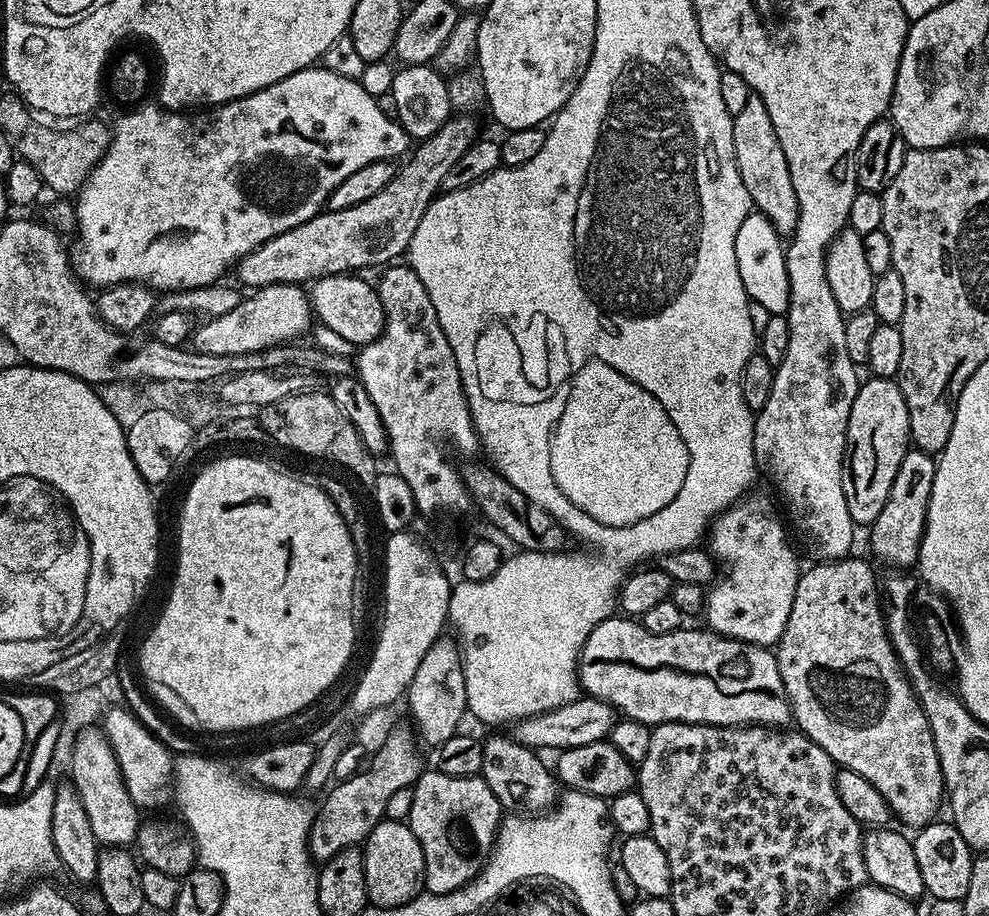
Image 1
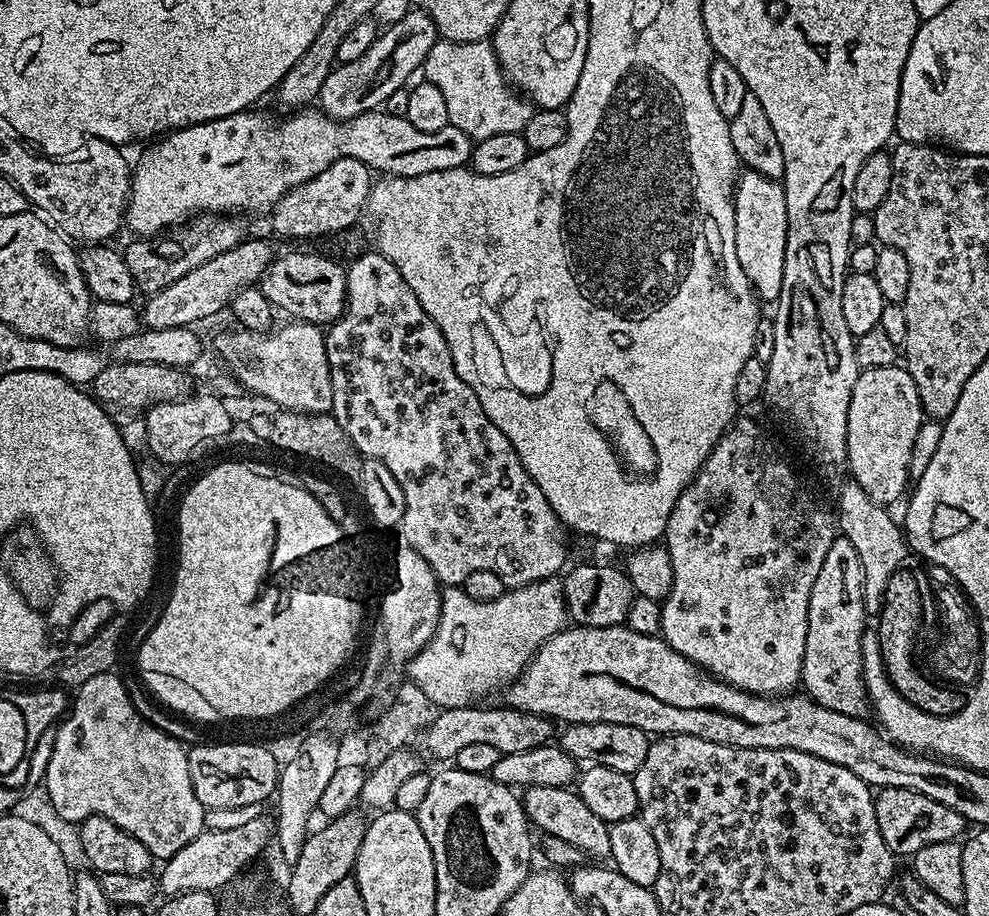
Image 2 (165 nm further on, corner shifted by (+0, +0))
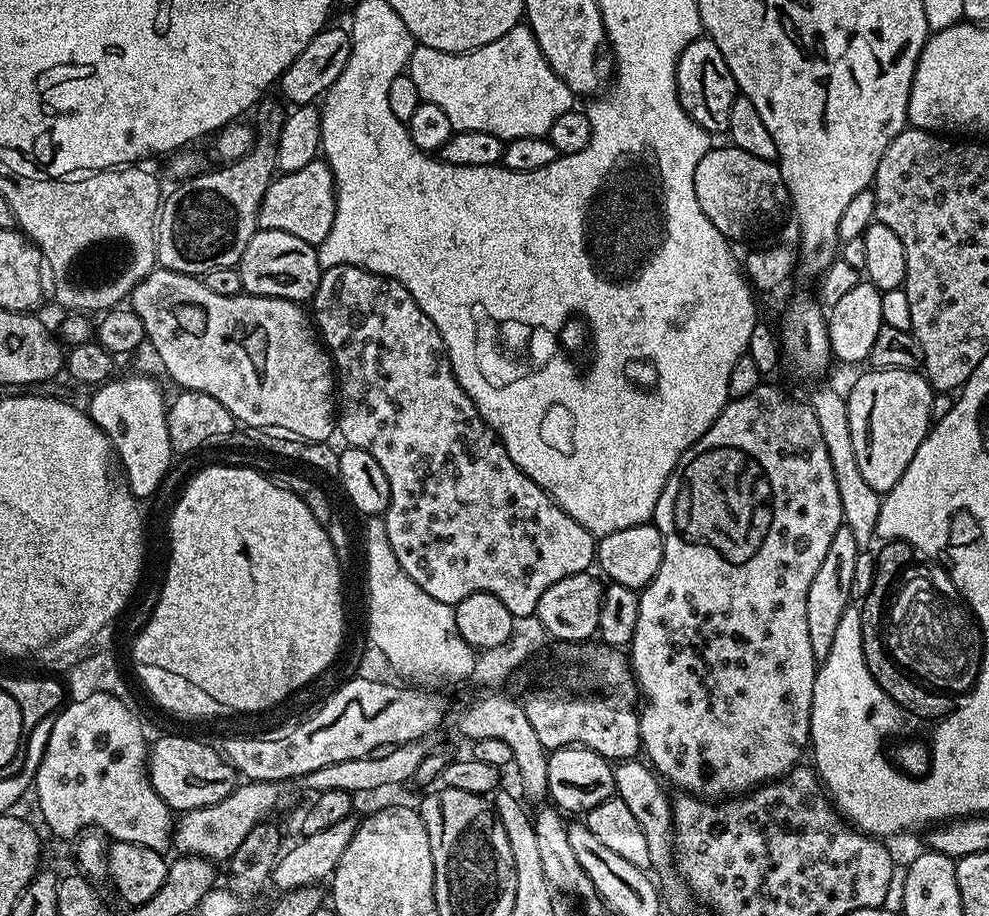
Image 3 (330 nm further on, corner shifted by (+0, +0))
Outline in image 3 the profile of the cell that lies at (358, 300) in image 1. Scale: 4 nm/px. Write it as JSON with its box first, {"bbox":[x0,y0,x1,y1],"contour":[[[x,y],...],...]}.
{"bbox":[239,228,321,302],"contour":[[[260,228],[251,238],[239,262],[242,289],[249,296],[269,296],[297,302],[311,301],[318,290],[321,266],[317,245],[302,242],[282,230]]]}

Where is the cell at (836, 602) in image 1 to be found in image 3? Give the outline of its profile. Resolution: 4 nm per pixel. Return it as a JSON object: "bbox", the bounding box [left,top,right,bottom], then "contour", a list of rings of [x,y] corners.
{"bbox":[806,526,862,661],"contour":[[[842,526],[836,531],[834,538],[830,538],[830,550],[826,550],[826,558],[822,558],[822,566],[818,566],[814,582],[810,582],[806,598],[806,626],[810,630],[810,650],[814,650],[817,661],[826,658],[830,642],[834,640],[834,630],[838,630],[842,614],[850,607],[854,564],[861,551],[862,548],[856,544],[854,535]]]}

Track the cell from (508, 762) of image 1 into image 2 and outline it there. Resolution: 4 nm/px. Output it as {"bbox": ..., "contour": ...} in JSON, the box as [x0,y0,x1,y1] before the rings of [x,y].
{"bbox":[522,786,610,862],"contour":[[[538,786],[537,788],[526,788],[522,792],[522,803],[524,813],[528,816],[529,825],[533,829],[540,828],[539,831],[546,835],[553,835],[555,838],[562,838],[562,841],[576,846],[584,853],[585,857],[593,858],[600,862],[610,857],[610,825],[598,814],[593,814],[590,806],[582,802],[580,795],[571,787],[555,788],[554,786]]]}

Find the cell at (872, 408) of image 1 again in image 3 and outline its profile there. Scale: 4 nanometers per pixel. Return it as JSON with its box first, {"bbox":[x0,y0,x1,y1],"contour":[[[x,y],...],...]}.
{"bbox":[846,368,934,494],"contour":[[[872,368],[867,370],[852,384],[852,389],[846,392],[849,410],[851,441],[854,442],[854,453],[858,460],[859,472],[865,478],[872,490],[886,494],[906,474],[906,466],[914,458],[918,446],[924,441],[928,429],[933,423],[930,414],[930,402],[934,389],[928,382],[928,377],[920,370],[882,370]]]}

